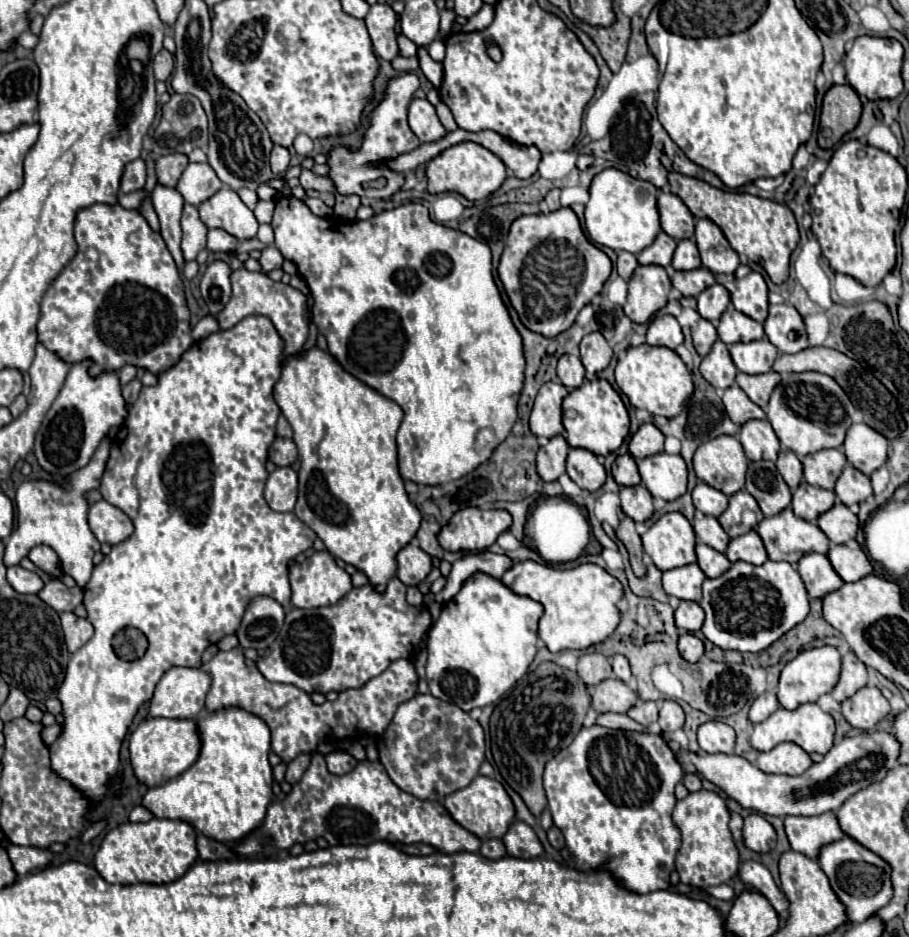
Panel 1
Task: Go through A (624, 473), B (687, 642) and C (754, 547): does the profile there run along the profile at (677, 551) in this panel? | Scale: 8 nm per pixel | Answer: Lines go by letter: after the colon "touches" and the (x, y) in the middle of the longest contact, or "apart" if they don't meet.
A: apart
B: apart
C: apart

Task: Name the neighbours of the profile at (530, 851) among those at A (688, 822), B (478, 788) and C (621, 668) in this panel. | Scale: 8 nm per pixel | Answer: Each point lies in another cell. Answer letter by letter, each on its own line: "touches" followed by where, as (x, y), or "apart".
A: apart
B: touches (507, 828)
C: apart

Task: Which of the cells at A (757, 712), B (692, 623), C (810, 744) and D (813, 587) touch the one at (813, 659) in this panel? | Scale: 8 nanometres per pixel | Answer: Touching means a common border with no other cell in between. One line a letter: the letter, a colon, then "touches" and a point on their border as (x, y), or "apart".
A: touches (777, 700)
B: apart
C: touches (797, 707)
D: apart

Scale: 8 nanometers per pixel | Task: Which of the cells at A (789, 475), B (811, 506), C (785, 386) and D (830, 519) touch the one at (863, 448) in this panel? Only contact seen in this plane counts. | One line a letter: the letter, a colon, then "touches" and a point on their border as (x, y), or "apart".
A: apart
B: apart
C: touches (845, 433)
D: apart

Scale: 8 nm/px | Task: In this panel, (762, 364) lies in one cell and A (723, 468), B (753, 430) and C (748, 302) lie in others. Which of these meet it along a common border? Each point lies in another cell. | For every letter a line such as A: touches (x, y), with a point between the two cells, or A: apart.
A: apart
B: apart
C: apart

